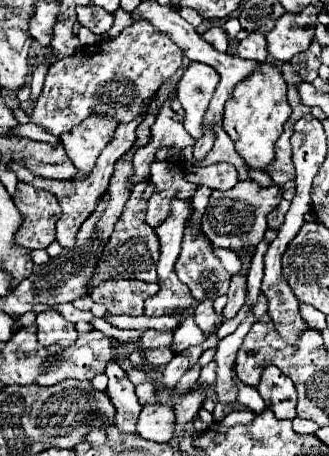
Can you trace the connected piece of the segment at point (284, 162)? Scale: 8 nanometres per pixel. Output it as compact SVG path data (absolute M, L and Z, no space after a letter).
M289 120L285 124L285 132L281 134L281 138L277 140L275 144L275 160L271 162L271 166L267 166L267 174L271 174L273 182L277 186L283 186L285 182L293 180L295 178L295 168L293 168L293 162L291 162L291 144L289 144L289 138L291 138L291 128L293 128L293 122Z

